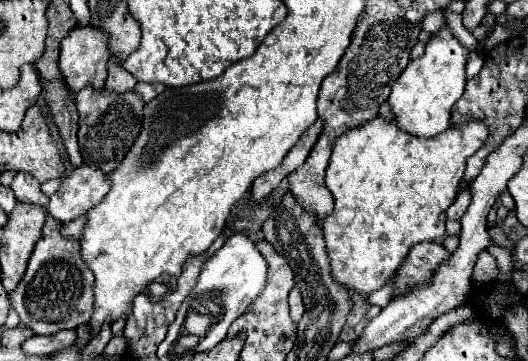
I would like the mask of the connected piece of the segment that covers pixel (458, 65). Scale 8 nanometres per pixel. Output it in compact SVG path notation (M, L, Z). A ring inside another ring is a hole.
M443 26L437 34L433 34L425 46L425 54L409 62L389 94L391 112L397 116L399 128L415 136L435 136L447 130L451 126L451 108L463 96L467 82L467 60L469 50L453 36L449 26Z

